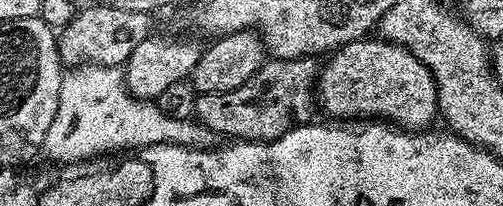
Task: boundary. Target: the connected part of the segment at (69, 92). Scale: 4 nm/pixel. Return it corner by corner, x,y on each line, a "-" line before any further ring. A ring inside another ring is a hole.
80,64
64,75
57,114
53,118
53,126
49,126
49,134
45,134
42,146
42,151
45,156
47,152
49,159
60,160
58,163
63,166
81,164
108,154
158,144
214,148
217,136
211,129
197,126
194,119
171,116
155,100
140,100
133,95
127,88
127,77
122,67

